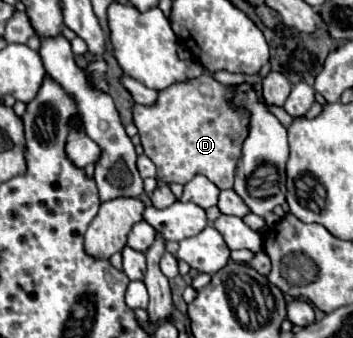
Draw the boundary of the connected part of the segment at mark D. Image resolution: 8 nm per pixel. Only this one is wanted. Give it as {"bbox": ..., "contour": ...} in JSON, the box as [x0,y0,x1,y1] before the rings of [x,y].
{"bbox":[133,73,247,189],"contour":[[[203,73],[203,77],[195,81],[159,91],[159,101],[153,107],[133,107],[135,127],[139,129],[145,155],[157,167],[157,179],[185,185],[195,175],[205,175],[219,189],[233,187],[241,145],[247,137],[247,117],[227,105],[229,95],[229,87],[217,83],[209,73]]]}

